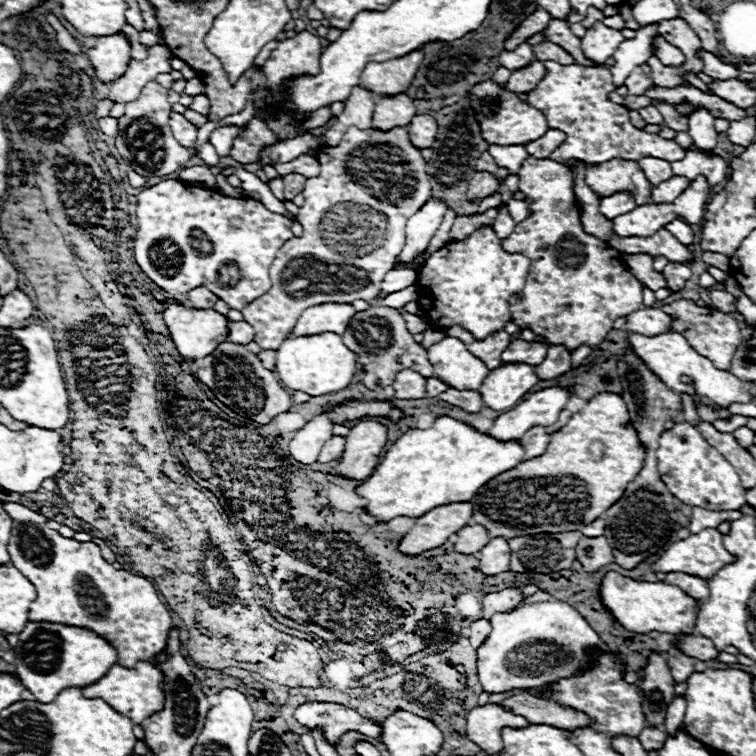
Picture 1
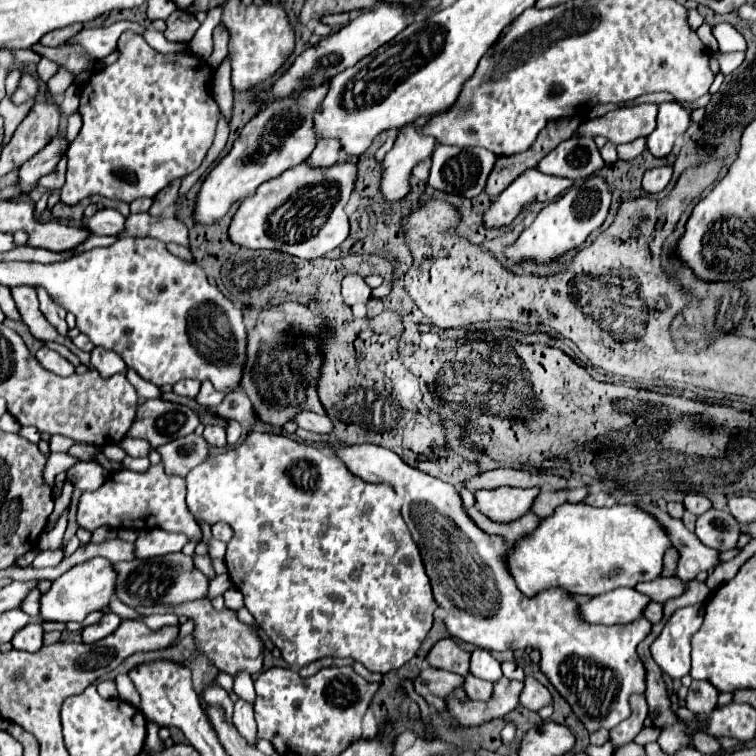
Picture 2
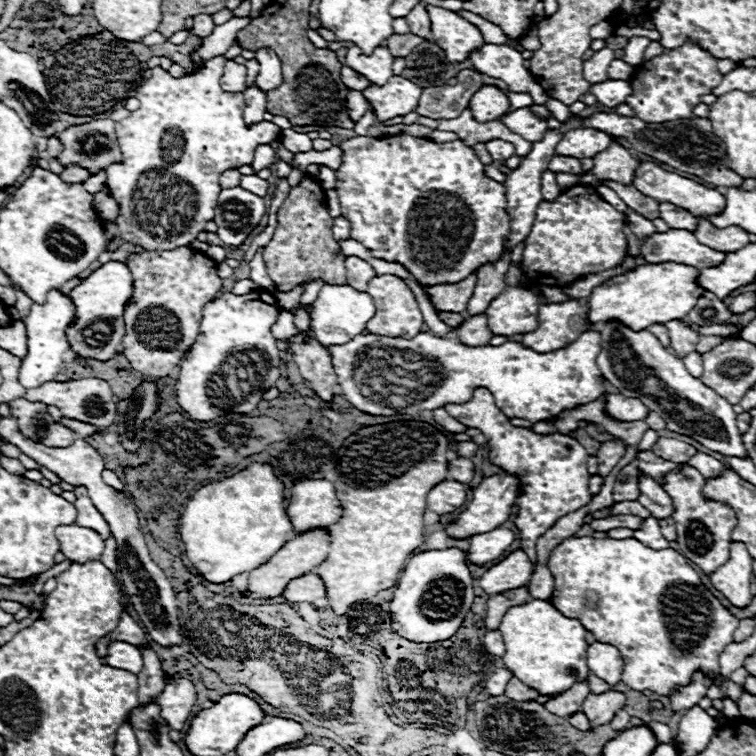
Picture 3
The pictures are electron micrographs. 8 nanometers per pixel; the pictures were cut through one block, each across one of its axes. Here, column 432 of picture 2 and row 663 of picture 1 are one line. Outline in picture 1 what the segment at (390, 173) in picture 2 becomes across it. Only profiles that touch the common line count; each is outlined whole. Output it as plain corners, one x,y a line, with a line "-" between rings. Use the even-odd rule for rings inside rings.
140,662
136,664
136,668
128,670
124,666
114,664
106,676
102,676
98,682
80,688
84,696
88,698
102,698
108,704
112,704
112,708
116,708
116,712
124,712
124,716
128,716
134,724
142,722
144,718
152,716
152,712
158,712
162,708
164,696
162,696
162,674
156,672
156,668
152,666
152,662

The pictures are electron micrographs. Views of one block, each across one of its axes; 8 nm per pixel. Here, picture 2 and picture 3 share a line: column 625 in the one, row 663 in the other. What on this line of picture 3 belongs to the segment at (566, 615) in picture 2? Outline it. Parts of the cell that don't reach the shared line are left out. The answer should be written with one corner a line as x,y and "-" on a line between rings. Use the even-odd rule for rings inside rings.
570,536
562,540
550,554
548,568
554,578
550,604
584,624
596,640
612,644
624,656
622,682
632,690
652,690
660,696
672,696
676,686
690,684
698,668
718,674
720,652
732,642
738,620
702,586
698,572
676,550
652,550
634,538
612,540
592,536

